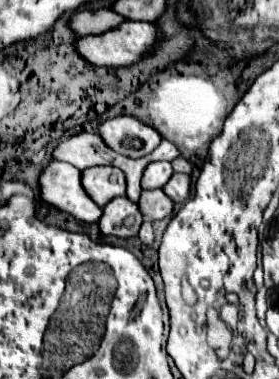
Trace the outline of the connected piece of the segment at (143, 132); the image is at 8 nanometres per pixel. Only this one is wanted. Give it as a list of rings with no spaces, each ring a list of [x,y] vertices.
[[[127,115],[111,117],[99,123],[97,135],[101,135],[107,147],[125,157],[143,157],[149,151],[153,151],[161,141],[153,127]]]

